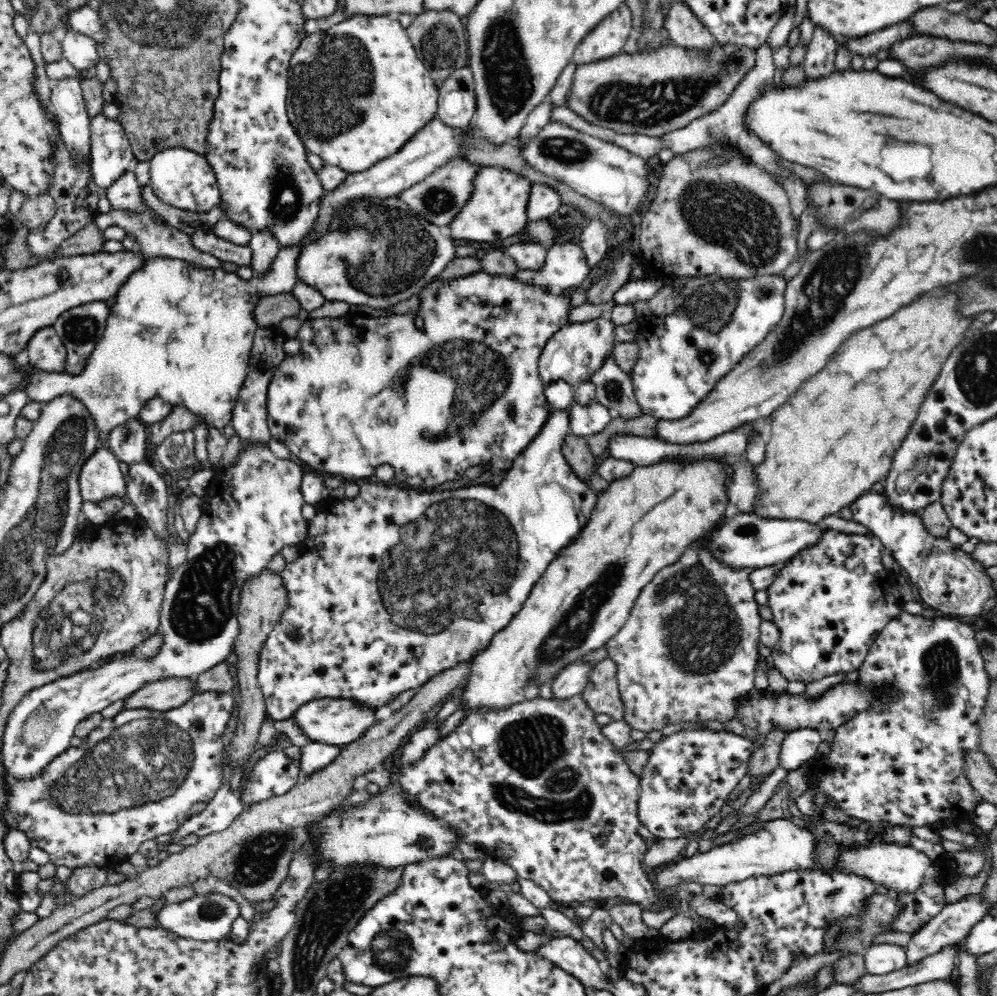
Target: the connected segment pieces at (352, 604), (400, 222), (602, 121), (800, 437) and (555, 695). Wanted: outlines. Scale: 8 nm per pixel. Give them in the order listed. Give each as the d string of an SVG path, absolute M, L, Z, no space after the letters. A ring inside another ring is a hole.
M572 394L572 404L568 408L560 410L550 405L550 414L540 432L514 460L504 480L494 488L492 486L470 486L470 488L434 492L434 494L410 490L408 494L408 490L404 490L404 485L396 482L372 484L359 481L359 492L356 497L326 498L314 505L316 516L307 521L306 538L297 545L300 550L298 558L286 563L279 573L287 593L286 610L282 613L274 630L269 632L259 656L257 681L265 698L267 714L274 721L294 716L294 713L303 704L312 699L351 698L351 700L357 700L359 704L378 709L386 702L390 702L394 696L398 696L400 692L419 689L441 672L466 661L472 662L472 658L489 646L494 635L510 624L514 616L520 612L525 600L530 597L533 586L542 578L548 565L564 547L572 544L578 538L594 512L598 494L590 488L587 481L572 471L572 467L562 453L565 436L570 432L569 416L574 402L575 394ZM548 486L560 486L564 492L562 496L566 496L562 500L568 500L568 502L552 504L550 500L542 500L542 496L546 496L544 492L548 492L544 488ZM292 630L299 634L299 639L288 637Z
M360 199L347 204L341 215L333 220L326 233L316 244L306 246L297 260L297 278L319 290L326 300L342 300L348 304L367 304L372 308L386 308L414 296L434 276L438 276L448 263L456 258L454 238L446 228L430 224L415 215L398 199Z
M670 42L648 52L616 56L576 67L568 109L575 111L598 126L615 130L620 134L662 136L688 126L692 120L712 114L732 96L734 89L756 64L757 49L734 43L717 44L712 49L686 49Z
M944 293L940 298L927 298L920 295L912 303L899 308L892 316L855 332L838 347L838 350L834 352L822 370L818 370L808 380L805 380L797 388L797 391L782 406L778 407L777 411L770 414L771 422L766 428L765 458L761 464L753 466L753 476L755 476L755 484L759 487L759 494L752 502L752 514L759 518L802 520L807 524L818 526L819 522L826 517L839 516L842 508L849 508L857 498L872 492L872 488L877 482L884 482L888 478L893 457L906 438L912 423L916 420L920 404L926 398L926 392L931 384L934 384L934 380L940 372L940 366L946 357L950 356L954 346L964 338L968 326L974 322L975 316L961 317L956 315L956 304L958 304L956 293Z
M572 663L562 668L560 672L556 672L548 684L552 693L550 699L559 701L580 695L588 682L590 670L592 670L592 665L588 663Z

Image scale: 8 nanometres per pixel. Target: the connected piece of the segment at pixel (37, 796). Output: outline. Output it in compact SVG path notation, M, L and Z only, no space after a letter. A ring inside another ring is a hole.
M210 691L202 694L192 695L190 700L186 700L182 706L171 708L170 710L155 711L147 708L128 709L120 711L111 719L103 719L103 722L90 732L82 745L68 747L52 760L38 776L32 778L17 778L12 780L5 787L5 797L7 800L7 810L14 818L17 826L22 832L27 834L32 846L36 846L48 853L49 862L57 866L67 866L68 868L94 866L102 868L115 868L122 866L126 862L127 856L138 852L138 846L144 840L155 840L162 834L176 832L188 816L190 806L196 802L208 802L212 800L216 790L222 784L222 738L223 730L227 727L234 710L234 700L227 692Z

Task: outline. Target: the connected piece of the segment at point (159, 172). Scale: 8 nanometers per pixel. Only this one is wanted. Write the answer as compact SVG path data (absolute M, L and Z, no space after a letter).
M182 147L166 148L149 160L149 173L149 185L154 195L166 205L194 214L202 214L221 204L216 173L204 155Z

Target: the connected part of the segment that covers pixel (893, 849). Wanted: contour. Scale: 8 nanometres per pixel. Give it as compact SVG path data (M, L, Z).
M874 843L869 847L854 847L842 852L837 862L840 872L853 872L865 876L876 884L890 888L891 892L914 892L922 882L924 876L930 872L934 861L930 861L926 854L914 847L900 847L898 845Z

